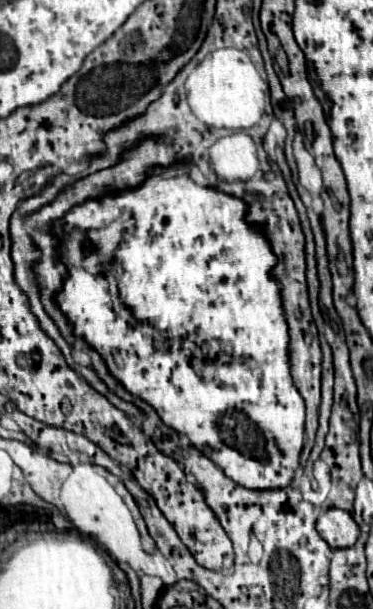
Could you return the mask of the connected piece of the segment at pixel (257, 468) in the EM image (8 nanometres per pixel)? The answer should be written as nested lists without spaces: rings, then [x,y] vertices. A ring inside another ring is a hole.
[[[181,160],[167,168],[153,166],[147,178],[135,188],[87,198],[73,206],[63,218],[51,222],[51,232],[61,226],[65,235],[75,230],[103,228],[125,212],[131,214],[137,228],[135,234],[129,236],[129,282],[121,282],[119,294],[125,313],[115,312],[107,286],[108,274],[117,277],[109,268],[113,254],[99,274],[91,274],[85,268],[67,268],[63,286],[55,292],[59,310],[69,320],[73,334],[101,354],[111,376],[115,376],[127,392],[153,406],[169,428],[185,434],[191,444],[213,460],[233,482],[253,490],[285,488],[299,466],[305,434],[305,400],[291,376],[289,326],[283,310],[281,284],[273,276],[279,260],[263,226],[247,222],[249,206],[243,198],[225,194],[213,186],[195,184],[191,178],[191,162]],[[197,352],[213,359],[197,357]],[[189,358],[194,370],[189,366]]]

